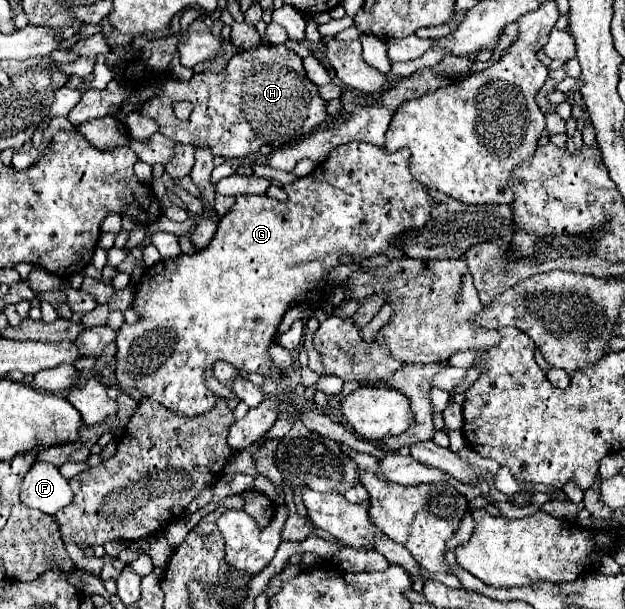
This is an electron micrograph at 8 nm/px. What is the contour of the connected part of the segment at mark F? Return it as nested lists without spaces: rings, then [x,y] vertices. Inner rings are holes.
[[[36,462],[24,476],[20,500],[40,512],[56,514],[72,502],[74,494],[60,470],[48,462]]]

